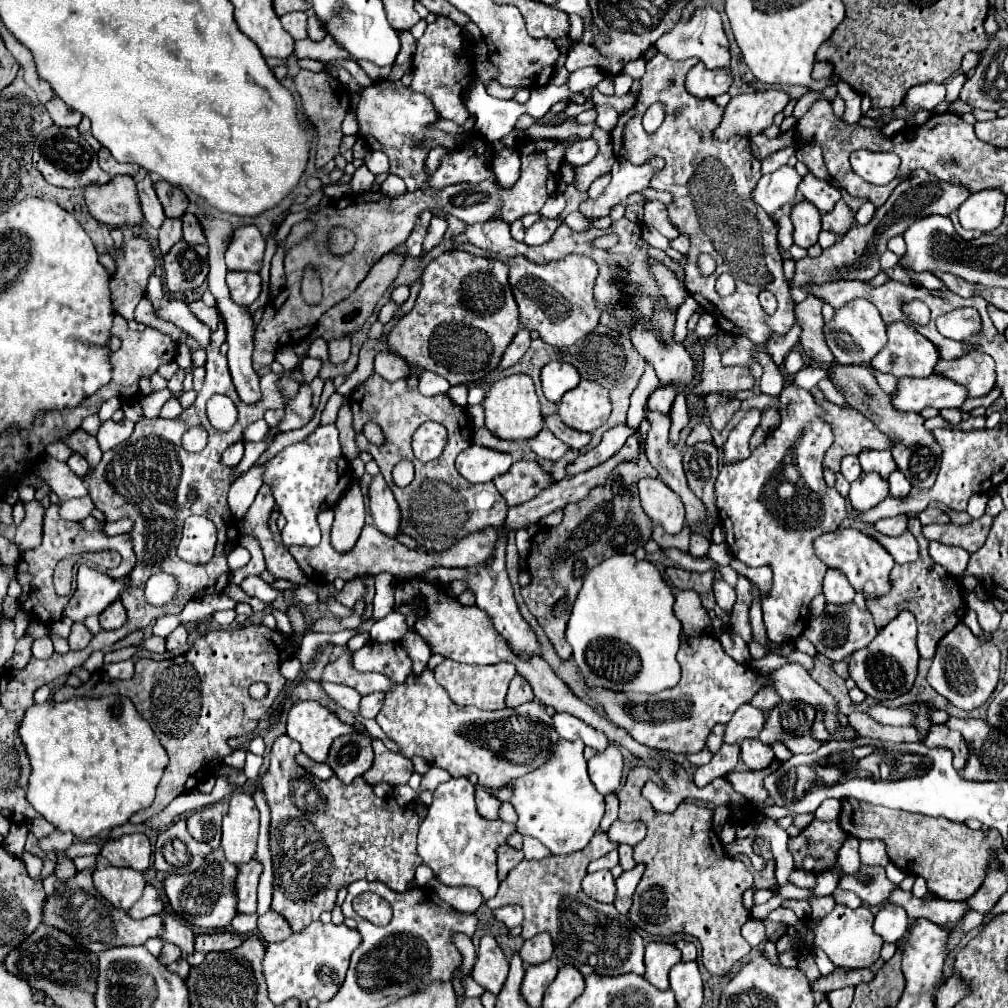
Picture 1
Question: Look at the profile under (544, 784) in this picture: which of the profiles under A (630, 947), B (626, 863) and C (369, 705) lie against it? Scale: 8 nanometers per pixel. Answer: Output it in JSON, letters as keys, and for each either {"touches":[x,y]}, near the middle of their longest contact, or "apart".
{"A":{"touches":[576,850]},"B":"apart","C":"apart"}

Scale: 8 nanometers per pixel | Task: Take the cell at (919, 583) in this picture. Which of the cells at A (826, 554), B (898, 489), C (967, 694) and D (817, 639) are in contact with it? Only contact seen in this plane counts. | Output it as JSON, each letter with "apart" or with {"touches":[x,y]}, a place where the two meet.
{"A":{"touches":[890,586]},"B":"apart","C":{"touches":[944,636]},"D":{"touches":[872,619]}}

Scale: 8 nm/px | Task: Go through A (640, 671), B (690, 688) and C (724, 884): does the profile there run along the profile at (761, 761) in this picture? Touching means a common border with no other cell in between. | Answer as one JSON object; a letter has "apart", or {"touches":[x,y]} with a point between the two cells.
{"A":"apart","B":"apart","C":"apart"}

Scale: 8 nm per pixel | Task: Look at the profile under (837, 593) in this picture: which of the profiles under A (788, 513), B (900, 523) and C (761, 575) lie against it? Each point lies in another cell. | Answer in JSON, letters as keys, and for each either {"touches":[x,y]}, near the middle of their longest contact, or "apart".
{"A":{"touches":[822,579]},"B":"apart","C":"apart"}

